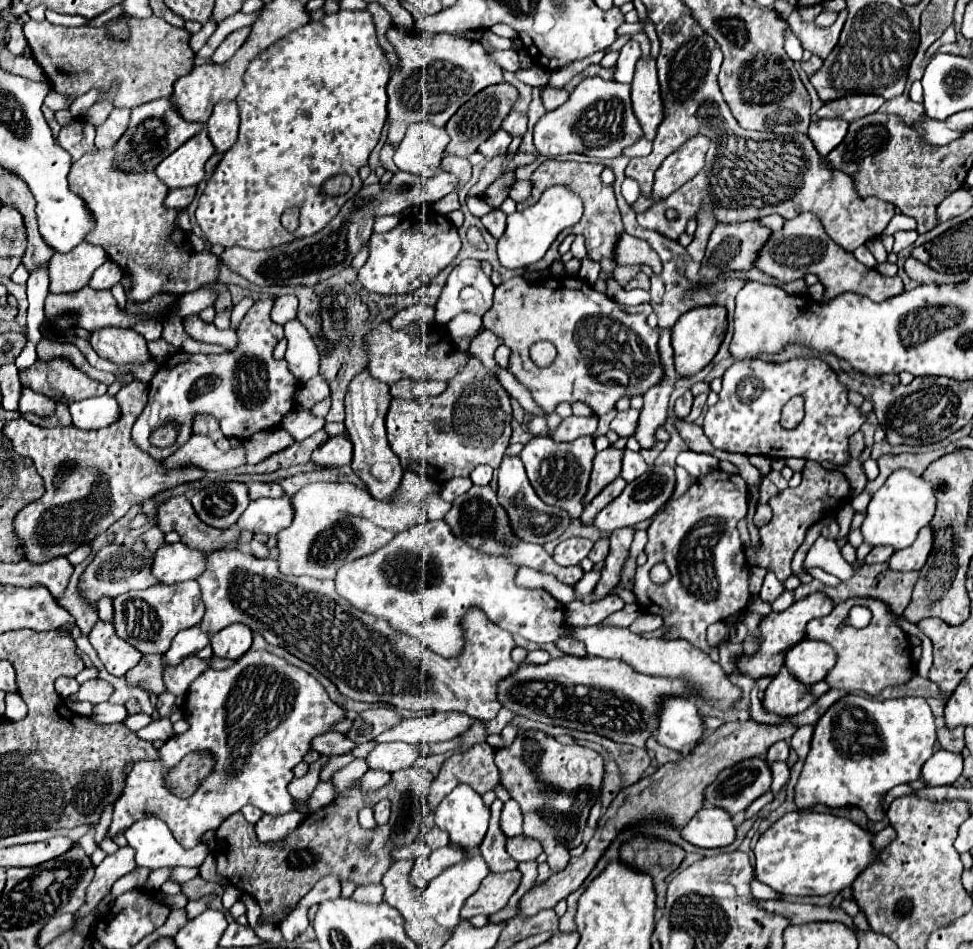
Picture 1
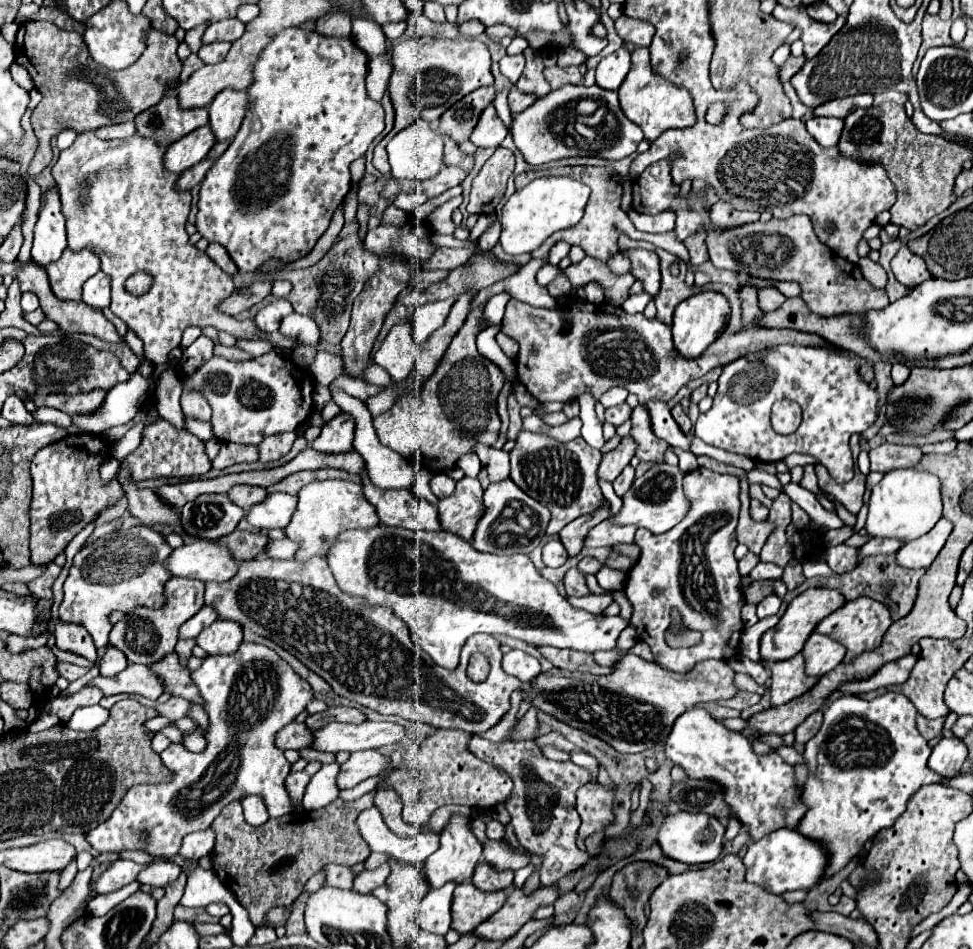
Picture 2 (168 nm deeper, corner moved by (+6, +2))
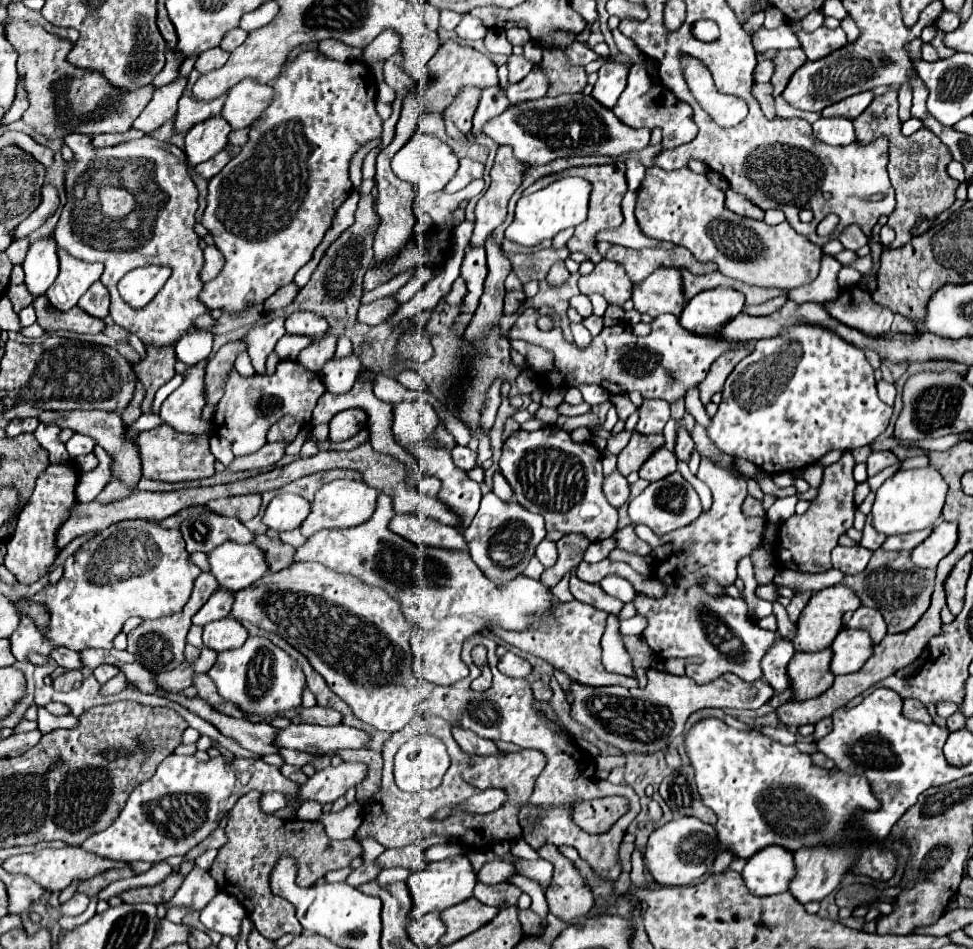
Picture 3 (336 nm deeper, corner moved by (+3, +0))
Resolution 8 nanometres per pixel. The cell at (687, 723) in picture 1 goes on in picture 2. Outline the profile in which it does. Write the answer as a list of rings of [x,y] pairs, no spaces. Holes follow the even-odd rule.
[[[693,707],[677,717],[665,741],[667,757],[681,765],[693,779],[713,779],[725,787],[727,803],[743,825],[751,827],[751,839],[757,841],[779,827],[795,827],[805,809],[799,801],[799,791],[793,781],[793,767],[775,751],[759,757],[751,749],[751,741],[729,731],[705,709]]]

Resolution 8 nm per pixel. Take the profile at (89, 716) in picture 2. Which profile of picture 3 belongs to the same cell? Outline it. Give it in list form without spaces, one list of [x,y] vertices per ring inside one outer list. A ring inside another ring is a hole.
[[[38,707],[38,729],[40,733],[52,733],[56,729],[70,729],[78,723],[76,717],[56,717],[48,713],[45,707]]]

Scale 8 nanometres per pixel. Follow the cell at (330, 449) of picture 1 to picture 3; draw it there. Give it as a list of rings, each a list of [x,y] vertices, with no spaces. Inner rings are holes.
[[[346,409],[340,411],[332,421],[330,421],[330,441],[344,441],[356,435],[368,423],[368,415],[362,409]]]

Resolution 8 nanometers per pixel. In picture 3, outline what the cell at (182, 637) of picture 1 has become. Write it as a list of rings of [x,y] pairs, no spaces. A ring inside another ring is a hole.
[[[218,589],[206,601],[206,605],[194,615],[192,623],[194,625],[206,625],[210,621],[218,621],[222,617],[228,617],[230,611],[232,611],[232,603],[234,603],[234,595],[228,589]]]

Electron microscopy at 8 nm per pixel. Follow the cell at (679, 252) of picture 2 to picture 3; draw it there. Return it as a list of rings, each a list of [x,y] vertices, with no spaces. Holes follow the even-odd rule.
[[[618,159],[616,163],[610,163],[610,165],[590,165],[590,167],[570,167],[570,169],[564,169],[556,175],[548,175],[548,177],[542,177],[538,179],[536,183],[532,183],[524,193],[532,193],[532,191],[538,191],[538,189],[544,189],[546,185],[550,185],[552,181],[556,179],[562,179],[562,177],[568,177],[568,175],[574,175],[574,177],[582,177],[586,179],[590,185],[592,185],[592,191],[590,191],[590,205],[588,205],[588,219],[584,223],[580,223],[574,231],[574,237],[568,241],[568,249],[570,251],[582,251],[590,257],[590,261],[596,265],[602,257],[596,253],[596,233],[602,231],[602,229],[614,229],[622,223],[622,209],[620,209],[620,201],[628,189],[626,185],[626,163],[622,159]]]

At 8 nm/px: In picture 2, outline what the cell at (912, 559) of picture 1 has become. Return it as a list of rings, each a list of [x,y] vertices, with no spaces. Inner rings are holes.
[[[941,517],[929,533],[925,533],[923,537],[919,537],[915,541],[905,543],[899,549],[899,553],[895,553],[897,563],[901,567],[911,567],[911,569],[929,567],[935,561],[935,557],[939,555],[941,547],[945,545],[951,529],[953,529],[953,525]]]

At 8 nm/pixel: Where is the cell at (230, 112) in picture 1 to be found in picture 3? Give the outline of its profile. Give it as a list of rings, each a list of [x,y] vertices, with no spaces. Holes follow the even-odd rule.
[[[244,79],[228,91],[222,117],[232,125],[232,129],[250,127],[270,105],[272,97],[274,91],[270,85],[262,85],[254,79]]]

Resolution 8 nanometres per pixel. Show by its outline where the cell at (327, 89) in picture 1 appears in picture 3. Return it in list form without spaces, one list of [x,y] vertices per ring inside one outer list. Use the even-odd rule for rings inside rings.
[[[304,51],[292,63],[286,63],[280,77],[272,83],[274,101],[250,127],[250,139],[218,175],[208,183],[208,205],[202,225],[214,237],[226,263],[218,277],[204,283],[198,299],[208,309],[222,309],[236,315],[254,303],[264,303],[282,285],[294,281],[294,275],[310,259],[336,209],[348,199],[352,181],[348,177],[350,157],[360,145],[382,133],[380,117],[374,109],[376,81],[366,63],[338,63],[320,51]]]

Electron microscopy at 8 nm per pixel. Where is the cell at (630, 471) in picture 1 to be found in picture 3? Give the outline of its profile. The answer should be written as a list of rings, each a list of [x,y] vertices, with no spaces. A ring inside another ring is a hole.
[[[614,469],[608,477],[604,477],[602,491],[604,491],[608,503],[610,503],[612,507],[616,507],[616,509],[618,509],[620,505],[624,505],[624,503],[628,501],[628,495],[630,495],[630,487],[628,487],[626,477],[622,477],[616,469]]]

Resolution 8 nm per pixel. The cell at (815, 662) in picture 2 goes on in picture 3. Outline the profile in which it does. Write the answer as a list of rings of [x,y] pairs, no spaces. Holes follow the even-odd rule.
[[[842,629],[838,637],[832,643],[834,659],[832,659],[832,671],[834,675],[854,673],[864,667],[864,663],[872,657],[872,637],[870,633],[862,629]]]

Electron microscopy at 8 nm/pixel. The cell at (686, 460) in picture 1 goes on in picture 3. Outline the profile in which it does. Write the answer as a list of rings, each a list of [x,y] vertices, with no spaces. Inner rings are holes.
[[[670,419],[667,424],[665,425],[663,435],[665,438],[665,444],[664,446],[671,452],[674,451],[674,447],[676,444],[676,421],[674,419]]]

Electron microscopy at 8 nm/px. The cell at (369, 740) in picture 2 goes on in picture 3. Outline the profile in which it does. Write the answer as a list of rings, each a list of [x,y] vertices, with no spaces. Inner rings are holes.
[[[288,725],[278,731],[276,745],[284,749],[296,749],[306,753],[328,753],[334,755],[338,749],[362,749],[368,745],[368,735],[354,727],[334,725]]]

